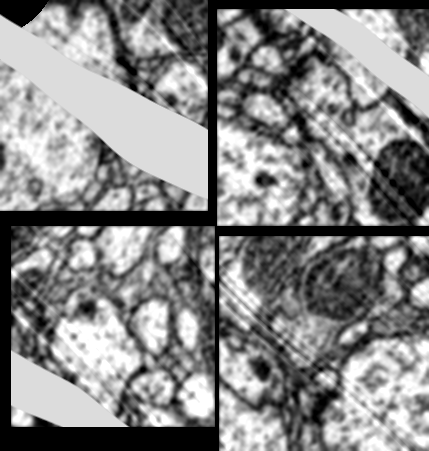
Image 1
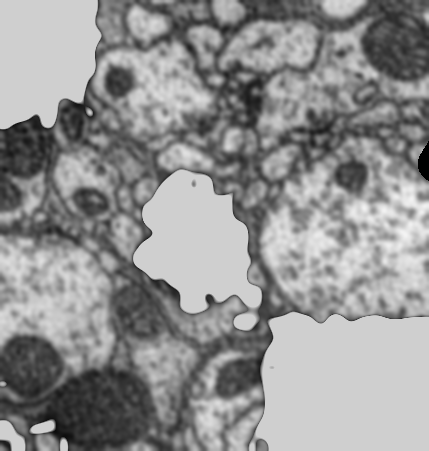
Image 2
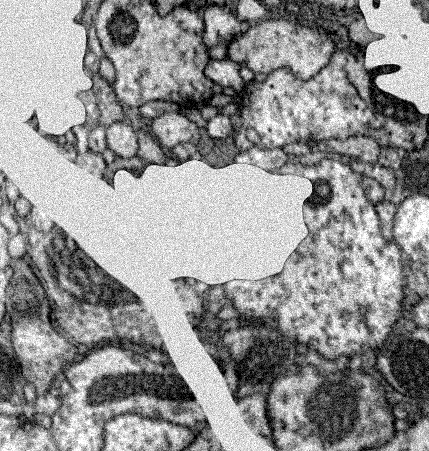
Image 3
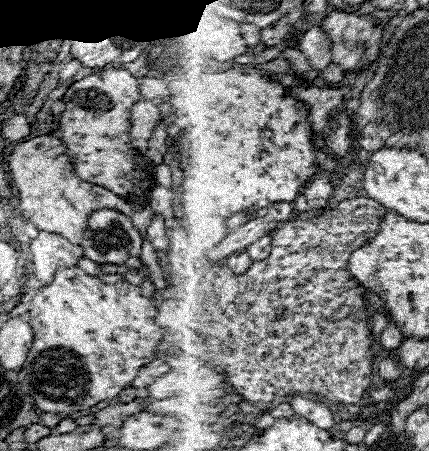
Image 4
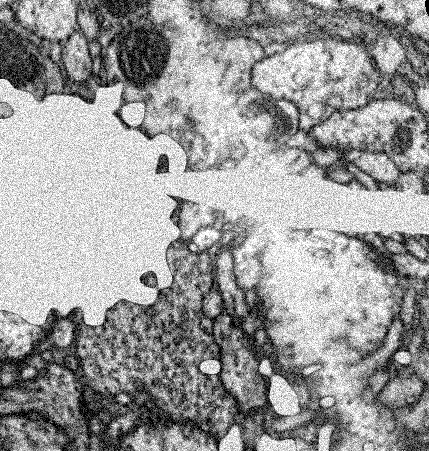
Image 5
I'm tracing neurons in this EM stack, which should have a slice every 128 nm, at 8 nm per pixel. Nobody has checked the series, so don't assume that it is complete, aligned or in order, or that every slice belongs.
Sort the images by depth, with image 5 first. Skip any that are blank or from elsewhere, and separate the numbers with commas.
5, 4, 3, 2, 1

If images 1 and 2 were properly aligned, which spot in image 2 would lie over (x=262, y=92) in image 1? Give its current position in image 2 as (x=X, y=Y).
(x=267, y=152)

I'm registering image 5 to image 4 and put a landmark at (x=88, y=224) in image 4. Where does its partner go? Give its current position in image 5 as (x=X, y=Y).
(x=277, y=102)

